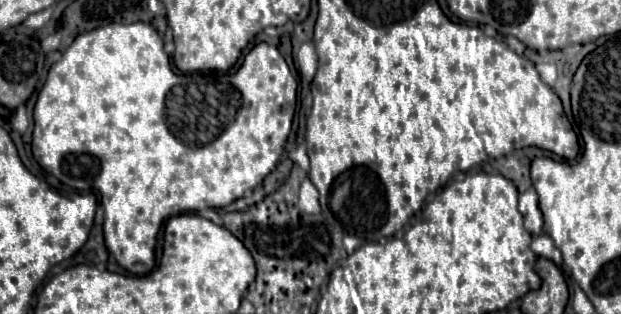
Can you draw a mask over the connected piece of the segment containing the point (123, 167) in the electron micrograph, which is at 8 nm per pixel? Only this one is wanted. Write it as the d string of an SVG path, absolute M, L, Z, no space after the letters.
M134 22L134 24L108 24L90 32L80 34L72 46L64 52L62 60L56 62L46 78L44 88L38 94L38 102L34 108L34 134L32 134L32 154L36 162L50 174L54 174L60 182L72 186L79 191L91 189L100 194L100 204L104 208L106 220L104 220L104 238L106 246L116 258L116 262L126 268L130 274L144 276L146 272L152 272L156 268L156 236L162 226L172 216L178 216L182 212L198 212L202 208L222 208L232 204L236 198L240 198L246 192L256 190L262 180L278 166L282 154L284 154L284 144L286 138L292 130L292 120L294 120L294 110L296 110L296 80L290 74L290 68L278 48L268 46L268 44L258 44L254 46L246 58L244 64L238 72L226 74L226 72L210 72L208 76L196 72L196 74L180 74L172 72L170 68L170 58L164 52L164 42L158 36L158 32L144 22Z

